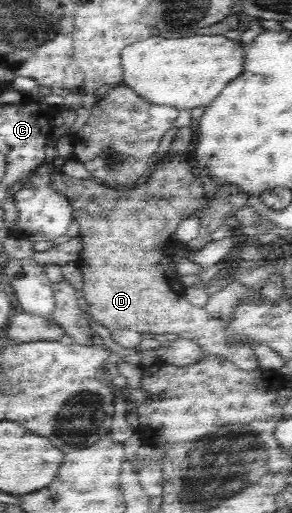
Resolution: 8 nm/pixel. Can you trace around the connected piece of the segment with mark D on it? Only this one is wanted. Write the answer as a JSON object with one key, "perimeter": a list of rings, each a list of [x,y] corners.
{"perimeter":[[[190,152],[176,158],[168,158],[167,154],[156,166],[150,178],[125,191],[108,187],[94,178],[81,180],[70,178],[66,174],[52,177],[50,187],[68,199],[72,220],[80,229],[78,237],[82,240],[82,252],[76,263],[83,278],[82,292],[88,302],[88,315],[92,325],[100,324],[110,330],[129,328],[143,336],[176,334],[177,338],[194,341],[206,351],[206,354],[218,354],[232,360],[242,370],[256,370],[260,367],[252,346],[230,346],[226,323],[211,317],[204,307],[197,307],[185,297],[186,288],[172,266],[172,252],[176,248],[172,246],[172,242],[176,241],[175,231],[180,220],[188,214],[200,212],[200,208],[206,202],[202,182],[193,169]]]}

